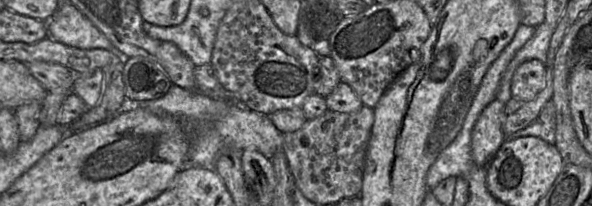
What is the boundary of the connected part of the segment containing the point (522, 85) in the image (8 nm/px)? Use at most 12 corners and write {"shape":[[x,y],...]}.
{"shape":[[531,59],[511,79],[511,96],[531,101],[545,87],[546,67]]}

